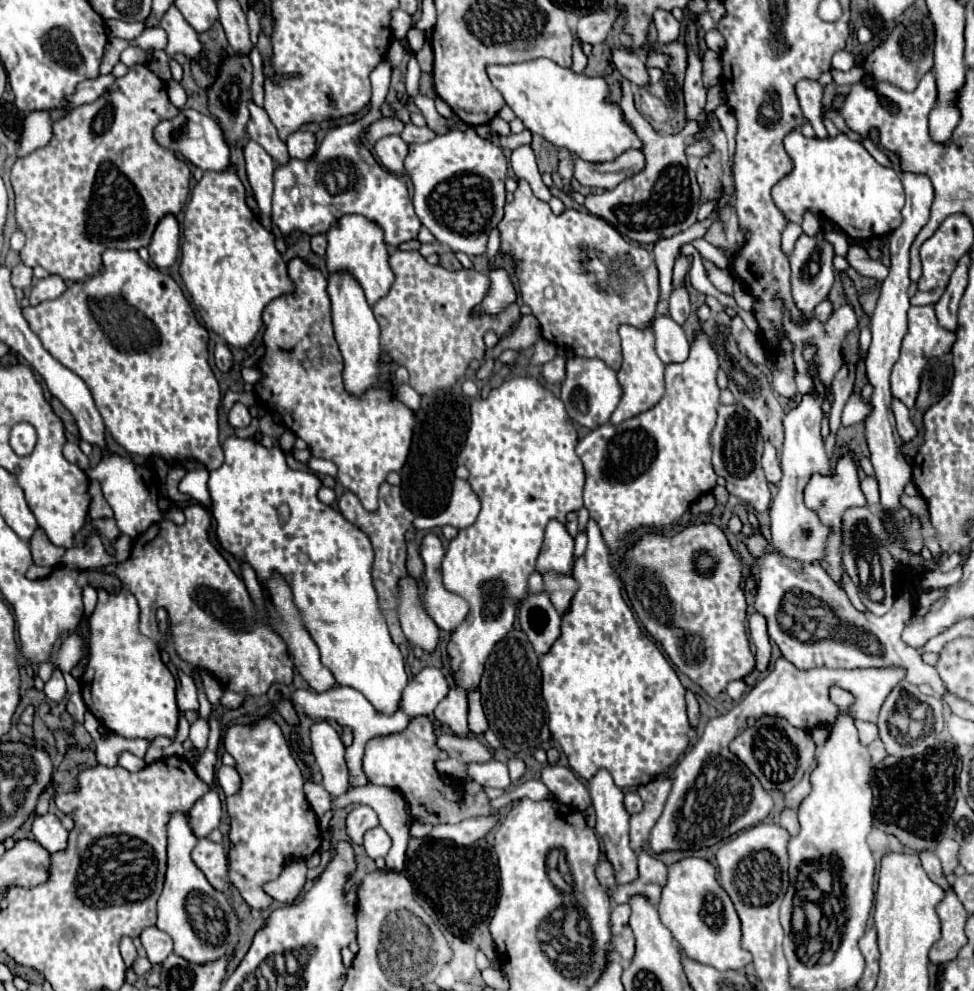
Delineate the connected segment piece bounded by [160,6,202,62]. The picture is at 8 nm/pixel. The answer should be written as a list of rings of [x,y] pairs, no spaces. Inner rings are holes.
[[[172,6],[168,10],[168,16],[164,16],[164,20],[160,22],[160,26],[166,30],[168,34],[168,46],[166,52],[172,56],[176,52],[184,54],[190,60],[200,62],[200,54],[202,54],[202,42],[196,34],[196,30],[184,20],[184,16],[180,16],[180,10],[176,6]]]

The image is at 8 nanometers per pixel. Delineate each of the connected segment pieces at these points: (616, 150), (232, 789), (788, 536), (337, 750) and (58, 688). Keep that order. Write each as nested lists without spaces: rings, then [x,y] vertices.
[[[548,58],[510,66],[488,66],[488,76],[532,134],[574,152],[586,162],[613,161],[623,148],[642,149],[642,141],[624,122],[622,108],[608,100],[610,86],[600,76],[576,74],[572,68],[562,68]]]
[[[222,766],[218,770],[218,782],[226,796],[234,796],[240,790],[240,776],[238,776],[236,768],[232,768],[232,766]]]
[[[820,380],[816,382],[816,396],[802,396],[802,400],[786,414],[784,418],[784,450],[780,458],[782,466],[782,480],[778,486],[778,494],[772,500],[770,506],[770,522],[772,522],[772,546],[794,560],[800,560],[804,564],[808,562],[820,562],[824,558],[826,540],[830,536],[830,528],[824,526],[818,518],[818,514],[804,504],[804,488],[812,474],[830,476],[832,474],[832,462],[826,456],[824,440],[820,436],[820,424],[822,424],[822,390],[824,386]]]
[[[322,720],[310,726],[312,752],[316,758],[316,766],[320,768],[324,788],[348,788],[348,770],[344,762],[344,744],[336,732],[336,728]]]
[[[54,670],[54,674],[52,674],[52,678],[46,682],[46,686],[44,686],[44,692],[46,692],[46,696],[50,698],[50,700],[54,700],[54,702],[62,702],[64,698],[66,698],[66,682],[64,682],[64,678],[62,678],[62,672],[60,670]]]

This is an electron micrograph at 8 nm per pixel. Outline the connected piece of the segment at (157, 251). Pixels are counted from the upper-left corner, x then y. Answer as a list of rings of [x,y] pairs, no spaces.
[[[164,216],[164,220],[160,220],[160,224],[156,226],[156,232],[148,246],[150,260],[158,268],[170,268],[178,258],[178,250],[180,250],[178,222],[174,216]]]

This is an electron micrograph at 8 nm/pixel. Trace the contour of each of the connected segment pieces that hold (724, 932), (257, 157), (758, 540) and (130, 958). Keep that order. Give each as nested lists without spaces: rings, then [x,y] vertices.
[[[684,858],[668,868],[668,884],[662,888],[658,916],[690,960],[714,966],[720,972],[742,970],[752,962],[752,954],[740,946],[740,918],[736,916],[736,908],[732,908],[732,900],[720,888],[716,868],[708,860]]]
[[[248,140],[244,144],[244,162],[246,162],[248,182],[252,186],[254,198],[260,208],[260,222],[268,232],[272,232],[270,210],[272,210],[272,192],[274,192],[274,184],[272,184],[274,160],[260,144]]]
[[[756,532],[756,534],[752,534],[752,536],[746,540],[746,546],[748,546],[748,550],[750,550],[750,554],[752,554],[754,558],[760,558],[760,556],[764,556],[766,540],[764,540],[764,536],[762,536],[760,532]]]
[[[128,936],[122,938],[122,942],[120,942],[120,952],[122,952],[124,962],[126,962],[128,966],[132,966],[132,962],[136,960],[136,948],[134,948],[134,944],[132,944],[132,938],[128,938]]]

